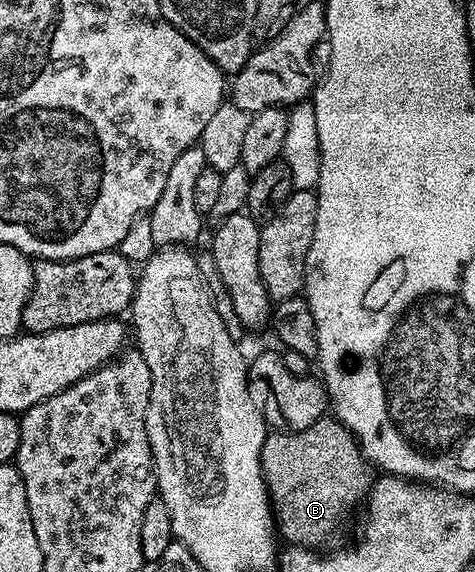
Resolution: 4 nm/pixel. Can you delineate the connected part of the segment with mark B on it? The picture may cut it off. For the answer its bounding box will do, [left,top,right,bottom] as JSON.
[261,418,375,550]

